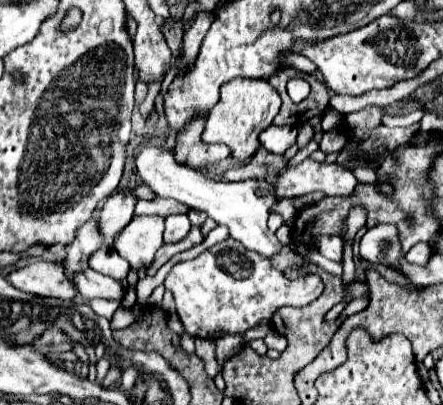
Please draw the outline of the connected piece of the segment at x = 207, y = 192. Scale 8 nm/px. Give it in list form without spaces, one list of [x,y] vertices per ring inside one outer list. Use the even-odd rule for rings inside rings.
[[[159,147],[141,149],[137,153],[135,165],[137,165],[137,173],[141,175],[143,183],[147,183],[153,189],[153,193],[157,193],[159,197],[171,197],[179,203],[185,203],[191,209],[205,211],[219,225],[225,225],[229,229],[229,235],[235,241],[243,243],[247,249],[253,249],[261,253],[263,257],[269,257],[281,249],[275,235],[267,229],[267,215],[273,203],[277,201],[277,195],[267,181],[263,179],[249,179],[241,183],[213,181],[197,169],[179,165],[171,153],[163,153]],[[261,189],[265,191],[265,195],[257,195],[257,191]]]

